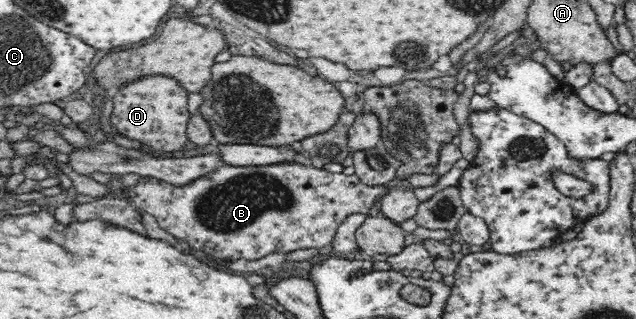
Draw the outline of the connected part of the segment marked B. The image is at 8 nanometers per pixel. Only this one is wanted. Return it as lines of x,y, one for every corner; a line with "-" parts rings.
285,162
273,165
249,167
235,167
224,163
221,167
215,169
215,171
199,176
194,180
195,181
193,181
193,183
189,183
189,185
175,187
153,176
141,177
137,185
129,189
129,197
131,199
131,203
137,209
139,208
141,212
153,215
153,217
158,221
160,227
171,233
171,235
174,235
177,239
187,241
190,247
197,249
197,251
204,251
207,255
211,255
211,257
219,260
224,259
229,262
240,259
252,262
271,253
277,253
277,251
286,253
289,251
295,251
296,249
311,249
311,247
313,247
313,249
320,250
322,247
325,247
325,245
331,244
333,237
335,237
337,227
341,225
348,215
351,215
351,213
373,214
374,209
379,206
380,200
391,191
391,189
389,190
384,186
370,187
364,185
364,183
361,183
359,177
357,177
357,174
348,176
343,172
331,173
319,166
317,163
309,166
298,162

